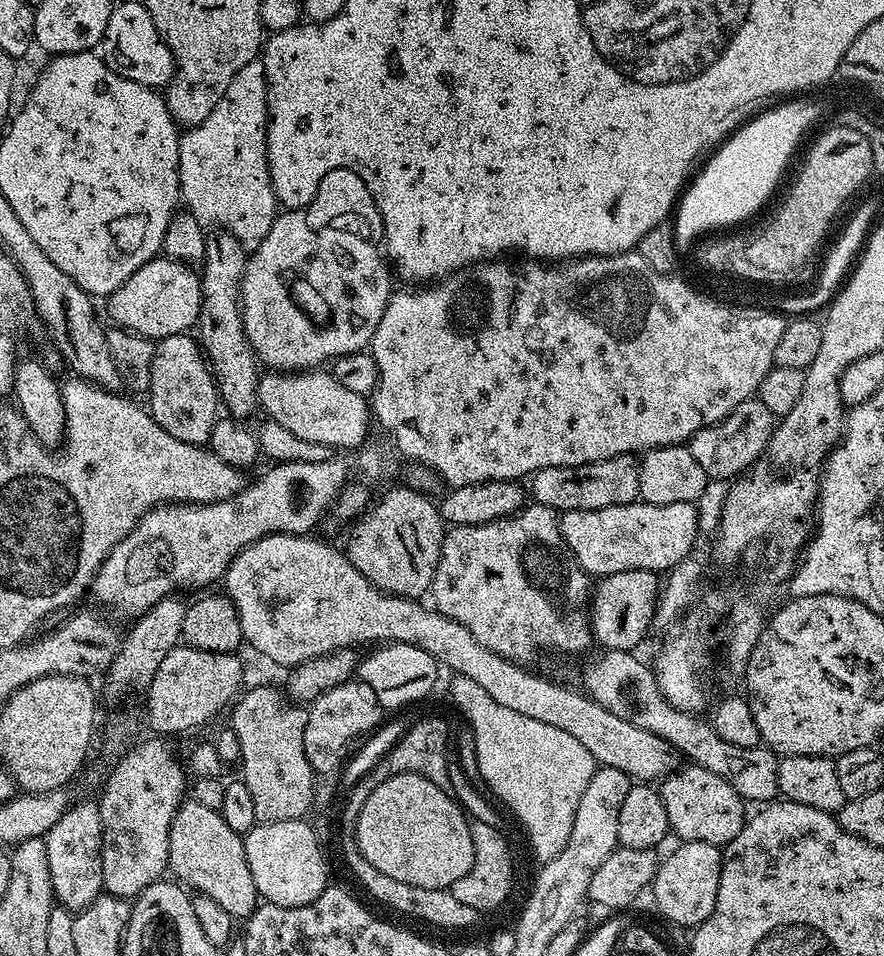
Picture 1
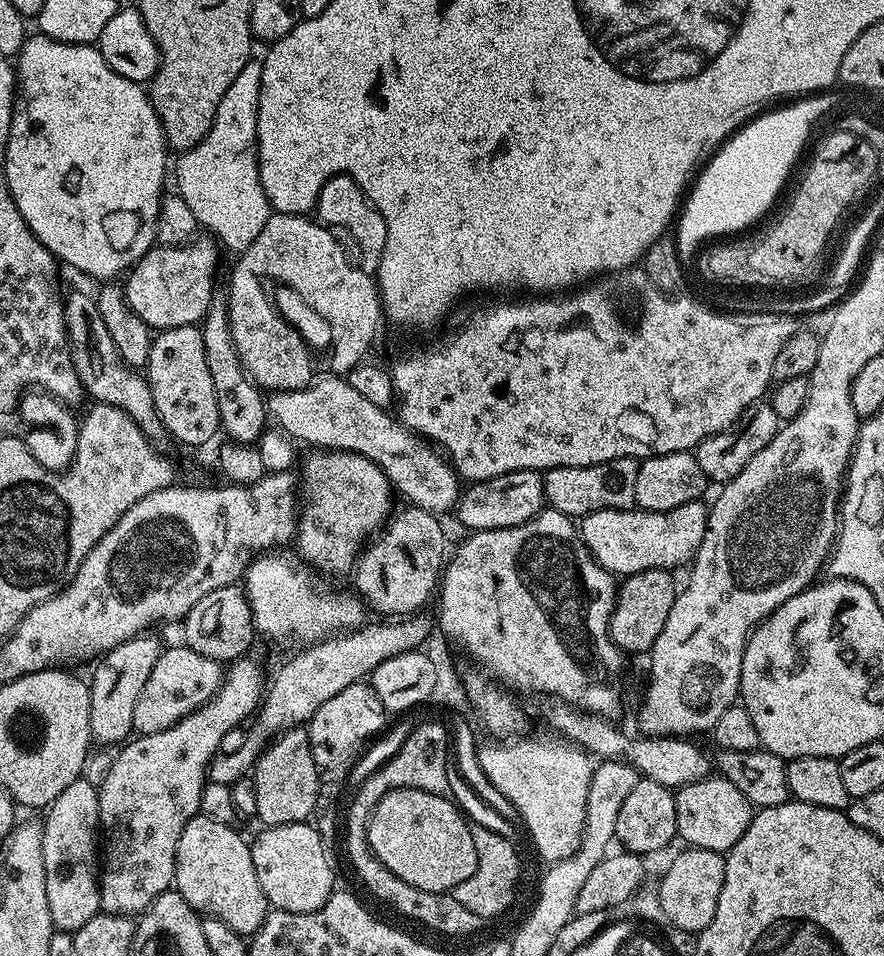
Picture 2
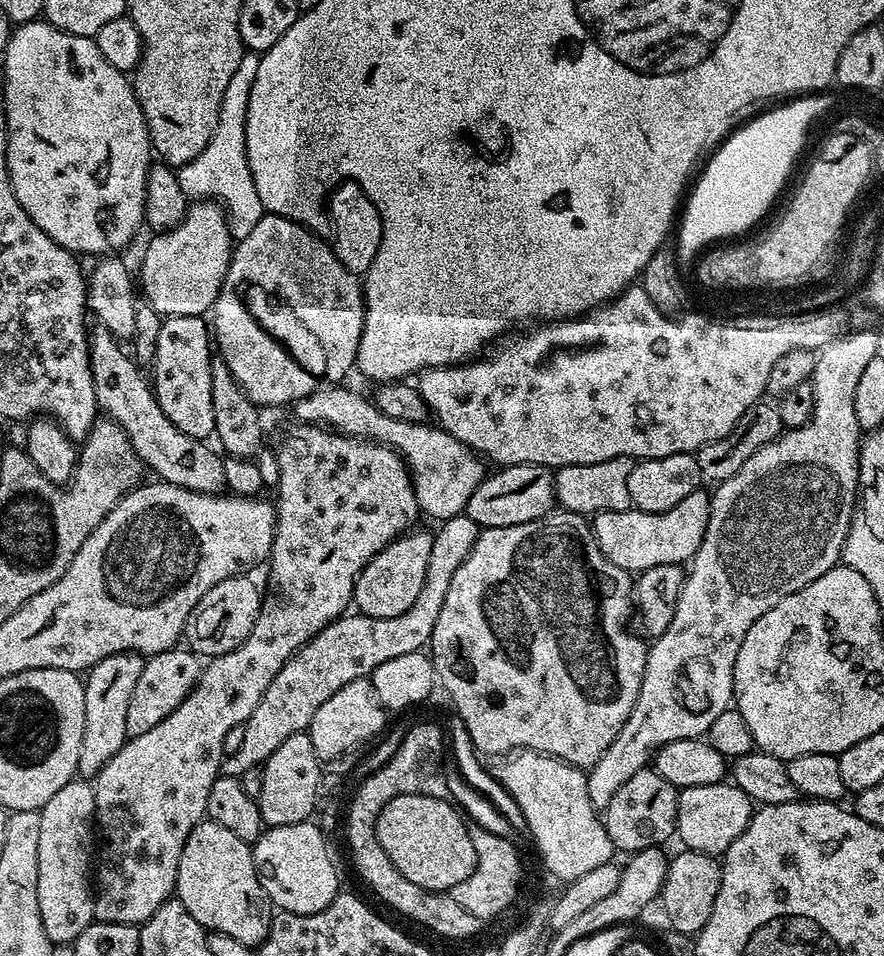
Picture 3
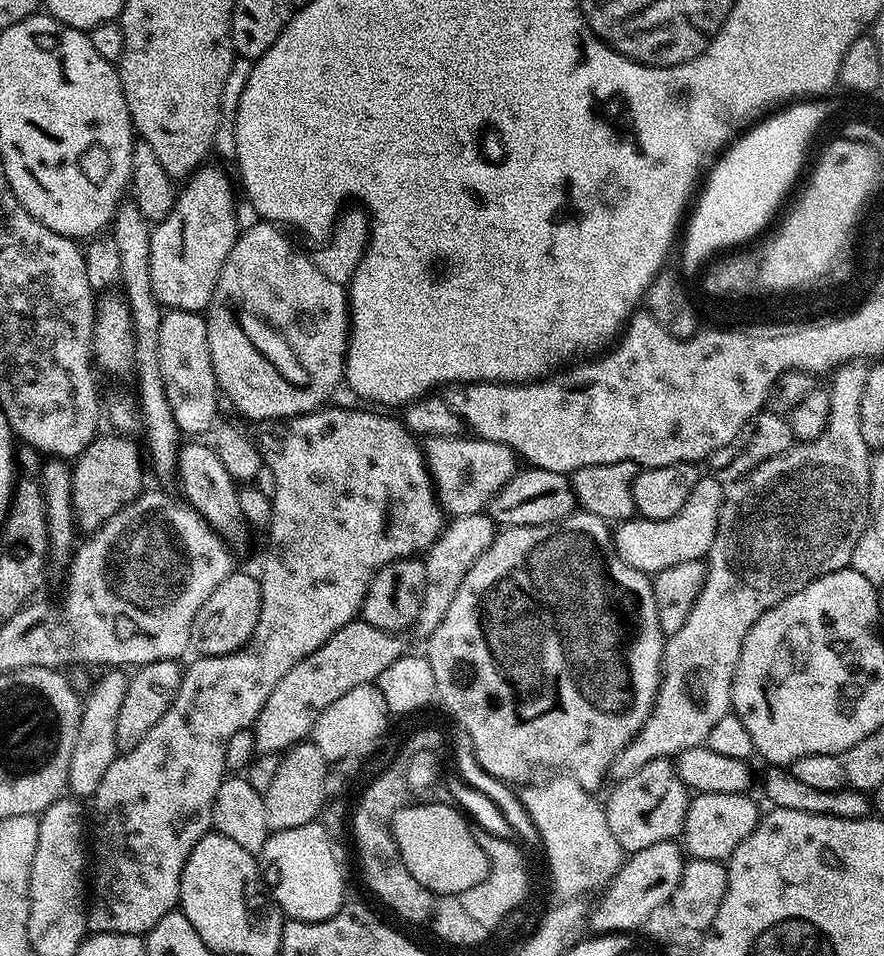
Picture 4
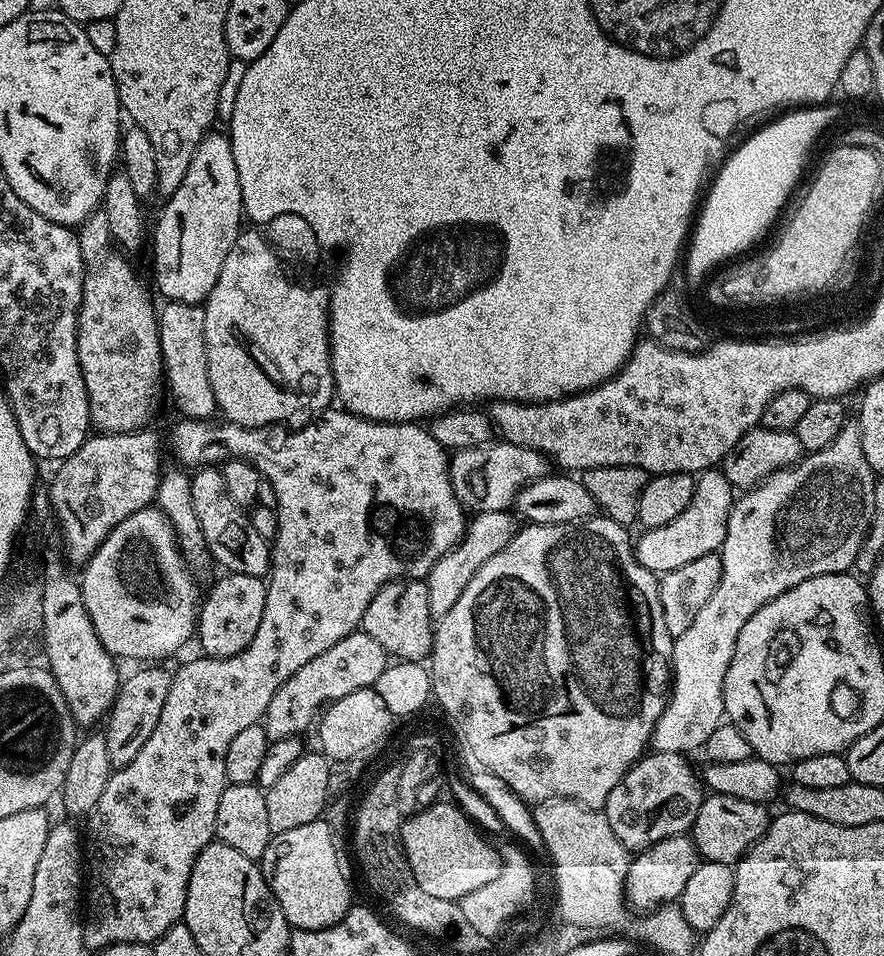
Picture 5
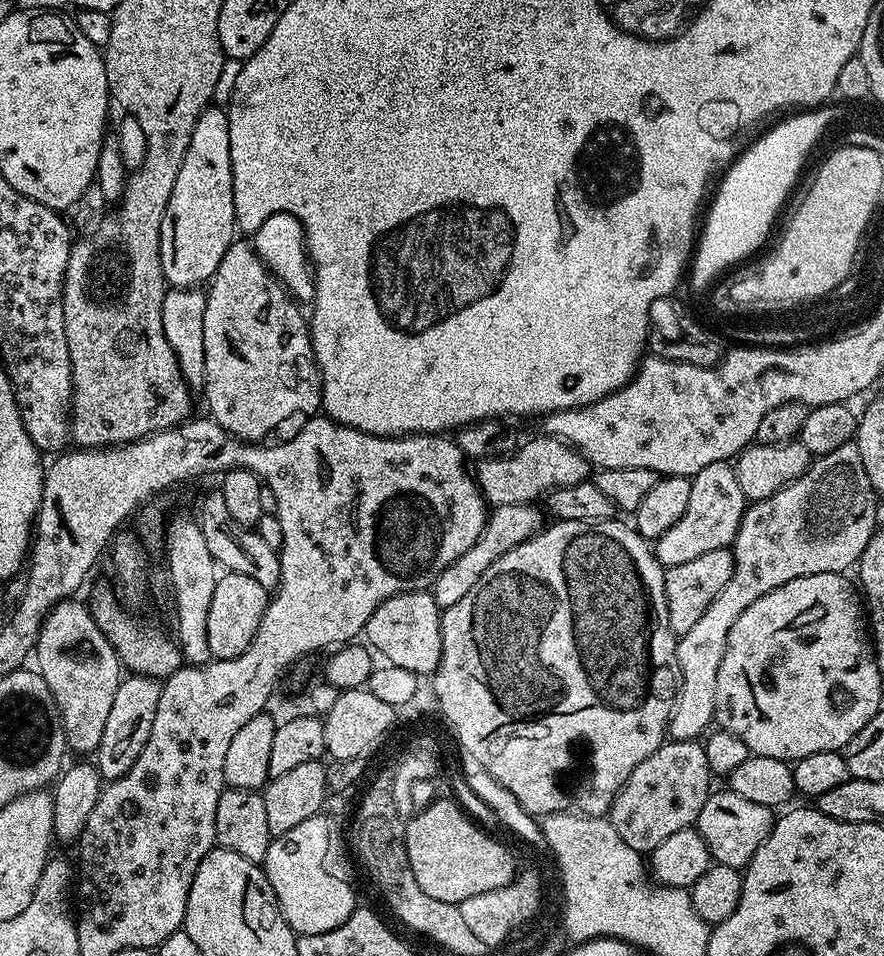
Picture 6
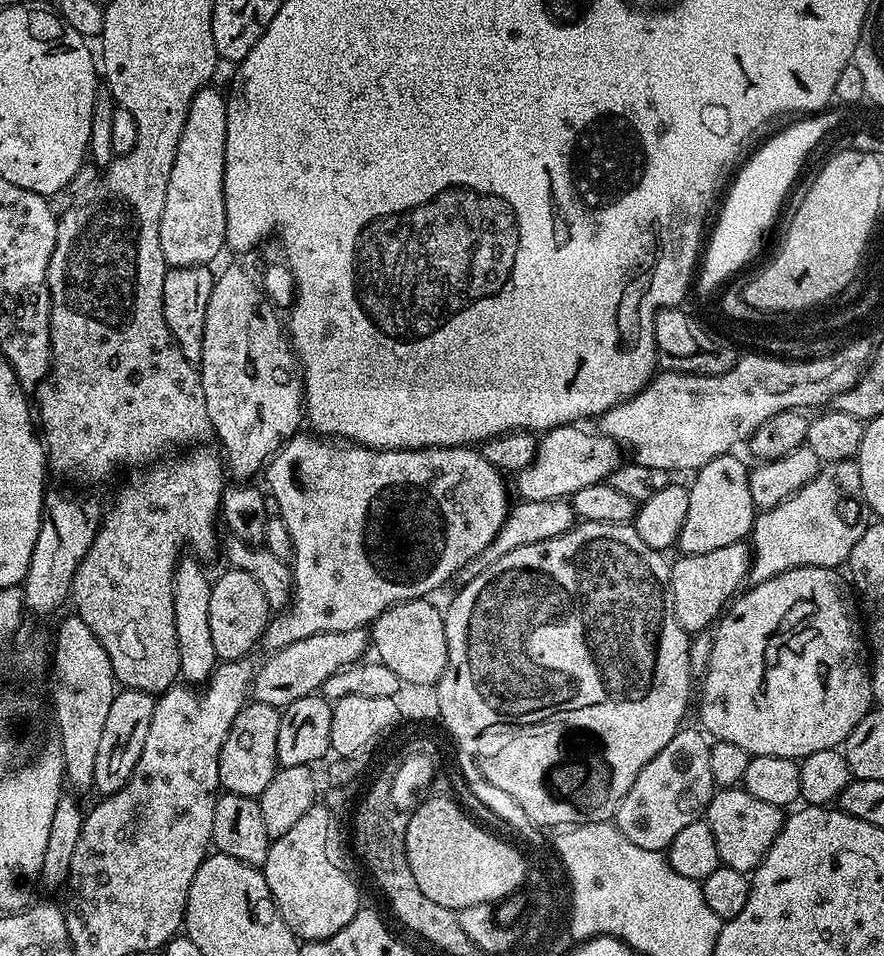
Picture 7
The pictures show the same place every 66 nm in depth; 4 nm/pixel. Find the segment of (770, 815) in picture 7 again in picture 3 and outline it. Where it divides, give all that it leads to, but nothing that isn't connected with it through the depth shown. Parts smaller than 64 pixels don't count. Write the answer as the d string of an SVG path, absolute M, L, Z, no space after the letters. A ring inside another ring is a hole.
M732 782L714 786L690 786L679 789L675 835L689 852L723 857L724 852L746 830L752 820L754 801Z

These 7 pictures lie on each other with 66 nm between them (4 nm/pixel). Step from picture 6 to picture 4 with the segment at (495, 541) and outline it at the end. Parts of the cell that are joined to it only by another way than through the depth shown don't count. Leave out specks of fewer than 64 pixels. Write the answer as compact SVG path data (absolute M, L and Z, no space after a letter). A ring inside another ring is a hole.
M487 511L454 516L445 525L444 531L423 557L426 586L422 606L414 625L414 632L421 638L432 636L434 630L438 630L442 618L446 618L446 610L450 610L454 598L458 595L458 586L462 586L462 578L466 578L466 570L470 570L470 566L474 566L474 562L478 562L478 558L482 558L486 550L490 550L497 531L497 525Z

